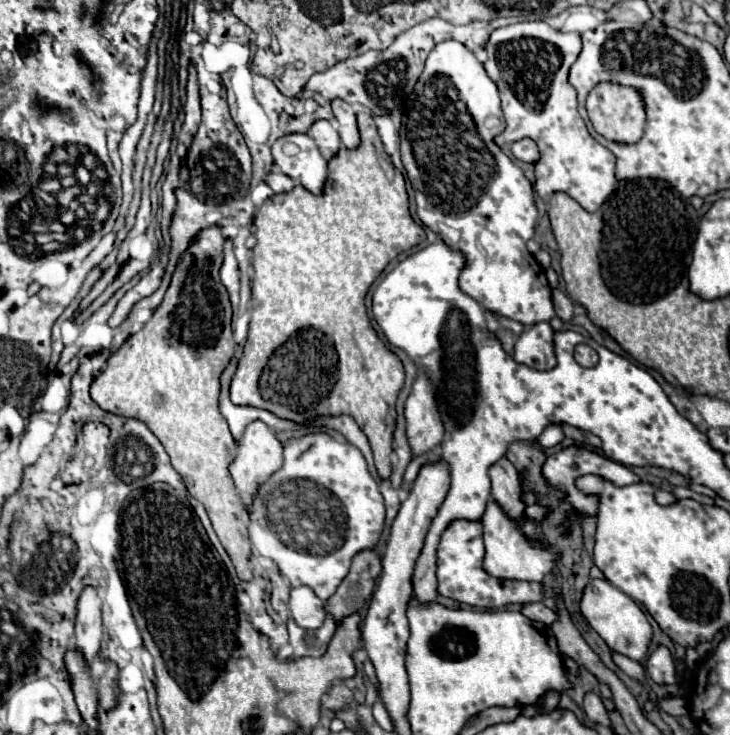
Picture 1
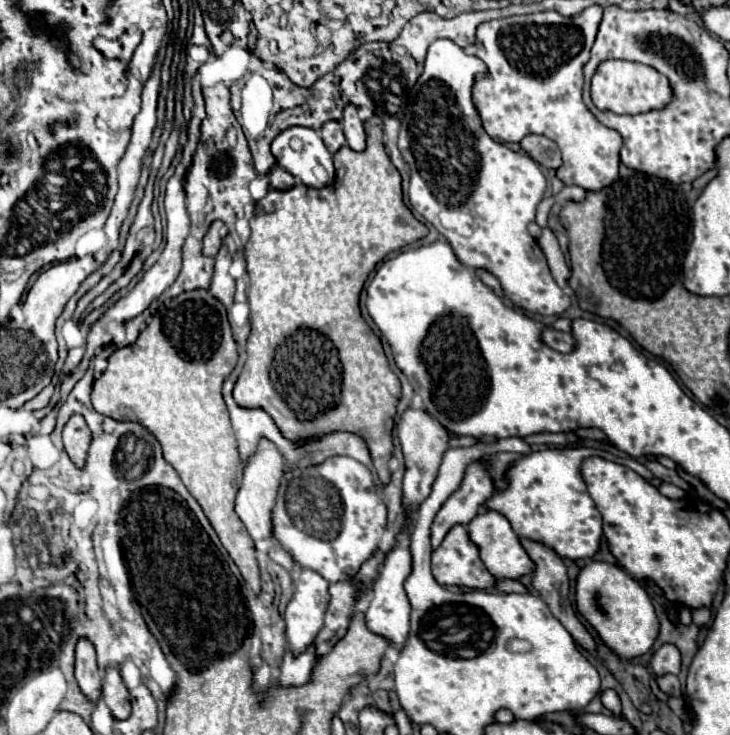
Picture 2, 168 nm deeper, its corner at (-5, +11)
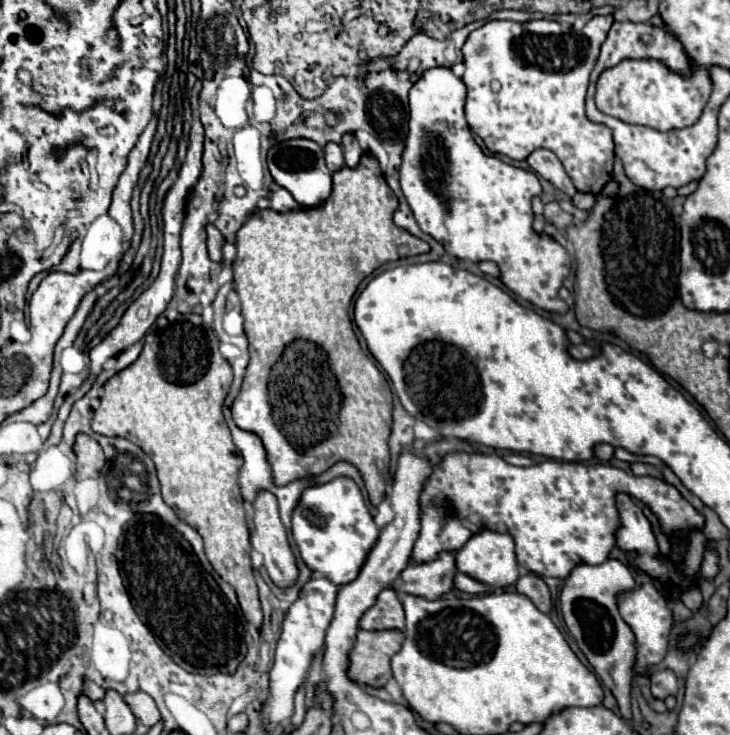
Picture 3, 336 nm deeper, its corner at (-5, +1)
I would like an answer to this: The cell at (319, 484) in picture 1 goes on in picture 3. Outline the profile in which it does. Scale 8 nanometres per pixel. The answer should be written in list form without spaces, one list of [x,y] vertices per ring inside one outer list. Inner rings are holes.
[[[340,476],[332,482],[304,488],[292,512],[292,536],[304,564],[312,572],[324,574],[332,584],[342,586],[358,576],[368,550],[380,536],[380,528],[374,524],[358,484]]]

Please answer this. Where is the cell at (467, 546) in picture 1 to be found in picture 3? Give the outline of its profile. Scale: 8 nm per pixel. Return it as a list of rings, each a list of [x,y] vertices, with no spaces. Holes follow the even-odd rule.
[[[446,550],[432,562],[410,562],[402,572],[402,586],[394,586],[398,592],[410,592],[428,600],[438,600],[442,594],[454,590],[456,576],[456,552]]]

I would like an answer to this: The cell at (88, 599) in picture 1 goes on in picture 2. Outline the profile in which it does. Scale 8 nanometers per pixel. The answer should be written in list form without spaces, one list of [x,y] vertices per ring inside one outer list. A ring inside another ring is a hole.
[[[80,640],[76,646],[76,682],[80,686],[80,692],[96,704],[102,694],[102,676],[98,672],[96,664],[96,652],[88,640]]]

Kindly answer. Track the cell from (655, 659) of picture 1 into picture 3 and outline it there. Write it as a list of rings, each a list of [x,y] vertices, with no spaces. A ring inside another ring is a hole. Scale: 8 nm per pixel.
[[[660,670],[660,672],[654,672],[650,676],[652,680],[652,694],[654,698],[658,700],[664,700],[666,696],[674,696],[676,690],[678,690],[678,684],[676,684],[676,676],[672,670]]]

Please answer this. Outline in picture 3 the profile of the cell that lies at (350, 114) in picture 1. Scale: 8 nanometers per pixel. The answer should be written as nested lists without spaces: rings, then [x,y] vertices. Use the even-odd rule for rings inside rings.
[[[346,132],[346,134],[342,136],[342,144],[340,144],[340,146],[342,146],[342,152],[344,152],[346,166],[350,166],[350,168],[358,166],[360,156],[362,156],[362,148],[360,148],[360,144],[358,144],[356,136],[354,136],[354,134],[350,134],[350,132]]]

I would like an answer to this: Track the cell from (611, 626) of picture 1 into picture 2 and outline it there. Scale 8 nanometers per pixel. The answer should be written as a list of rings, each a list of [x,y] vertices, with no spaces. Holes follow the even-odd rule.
[[[590,560],[576,578],[576,608],[596,630],[604,646],[618,658],[636,658],[646,654],[658,636],[658,618],[646,590],[618,564]]]

